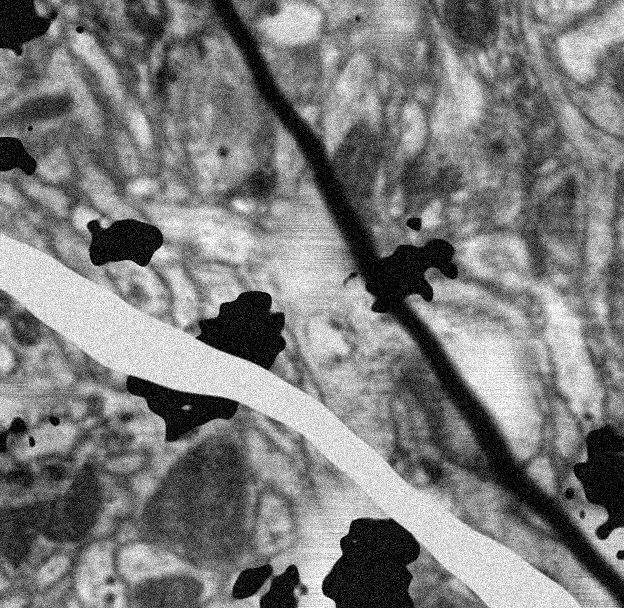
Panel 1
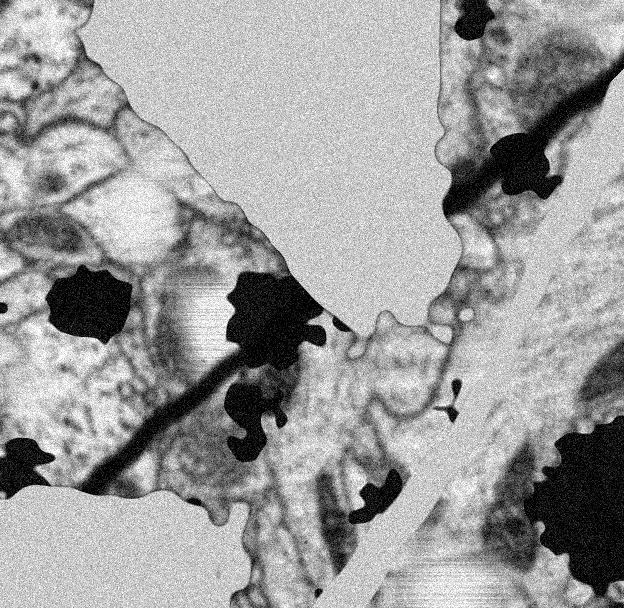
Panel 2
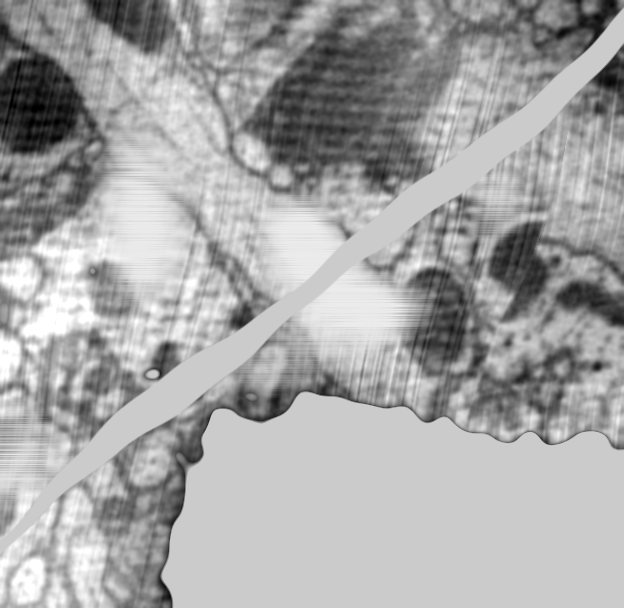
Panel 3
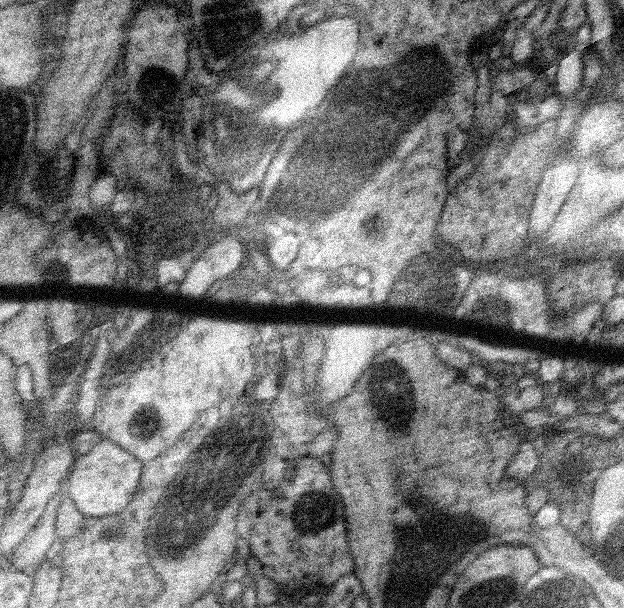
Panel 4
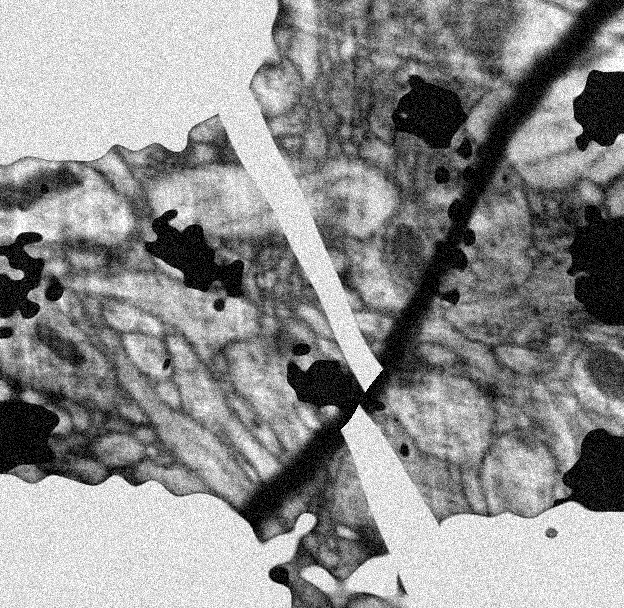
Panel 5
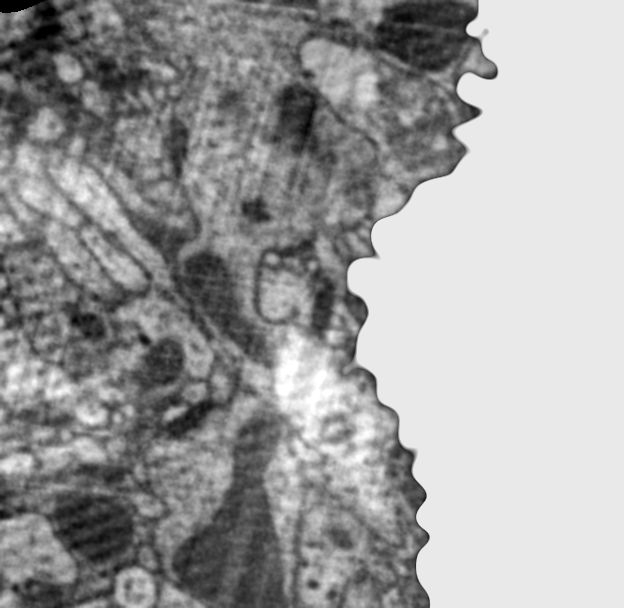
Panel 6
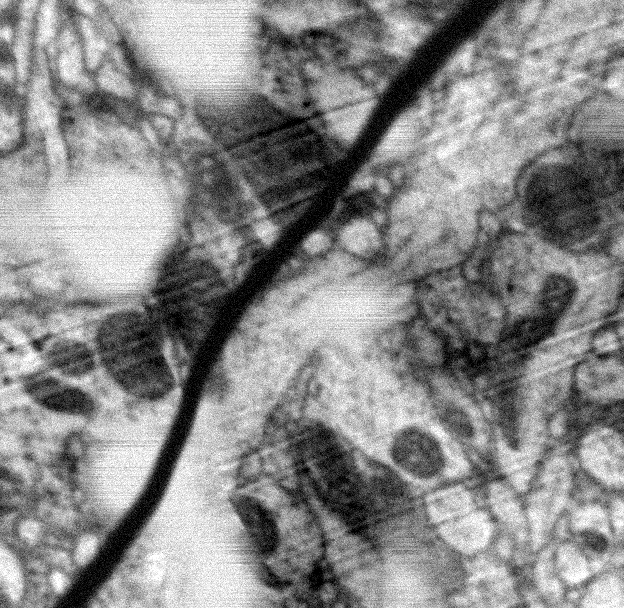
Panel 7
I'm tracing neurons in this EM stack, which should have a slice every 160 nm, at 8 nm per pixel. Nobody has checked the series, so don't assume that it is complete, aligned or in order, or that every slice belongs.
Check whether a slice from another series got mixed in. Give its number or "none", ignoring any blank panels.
2

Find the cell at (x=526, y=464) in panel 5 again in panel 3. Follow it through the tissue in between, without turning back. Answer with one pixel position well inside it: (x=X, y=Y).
(x=155, y=456)

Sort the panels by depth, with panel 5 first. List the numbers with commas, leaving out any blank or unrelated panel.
5, 1, 6, 4, 7, 3

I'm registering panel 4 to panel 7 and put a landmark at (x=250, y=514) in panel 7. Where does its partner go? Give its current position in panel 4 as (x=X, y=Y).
(x=311, y=499)

